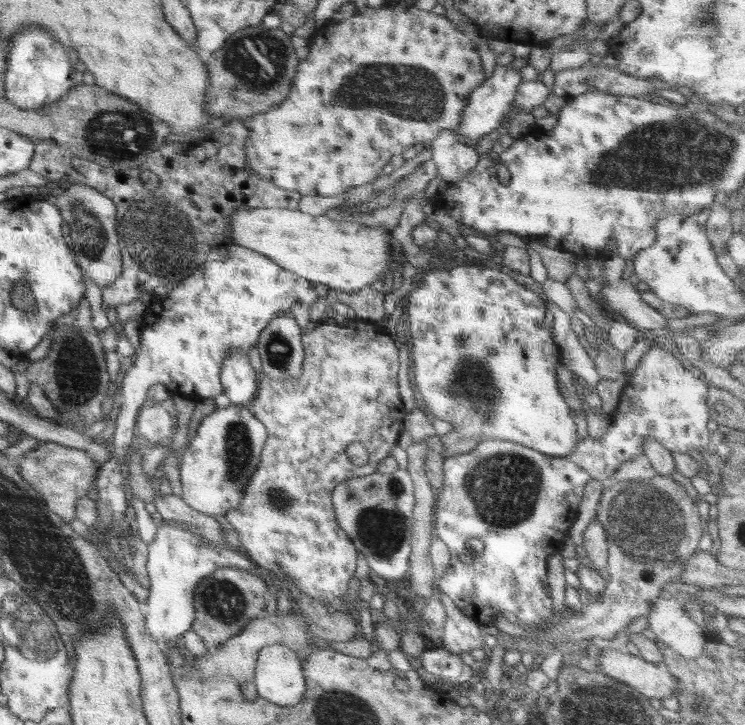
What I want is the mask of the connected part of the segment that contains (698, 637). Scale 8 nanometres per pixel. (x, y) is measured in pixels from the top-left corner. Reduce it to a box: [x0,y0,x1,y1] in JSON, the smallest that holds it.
[646,596,707,658]

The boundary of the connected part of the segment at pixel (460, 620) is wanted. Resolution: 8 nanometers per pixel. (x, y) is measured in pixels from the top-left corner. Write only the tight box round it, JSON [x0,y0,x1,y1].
[437,591,485,654]

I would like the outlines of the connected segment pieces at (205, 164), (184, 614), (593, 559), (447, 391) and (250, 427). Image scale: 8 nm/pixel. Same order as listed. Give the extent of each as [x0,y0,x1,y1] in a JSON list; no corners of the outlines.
[[29,120,303,308],[145,524,254,644],[582,517,611,571],[405,266,580,457],[181,404,268,516]]

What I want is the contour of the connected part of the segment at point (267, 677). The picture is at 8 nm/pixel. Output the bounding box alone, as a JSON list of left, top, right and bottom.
[253,644,306,706]

